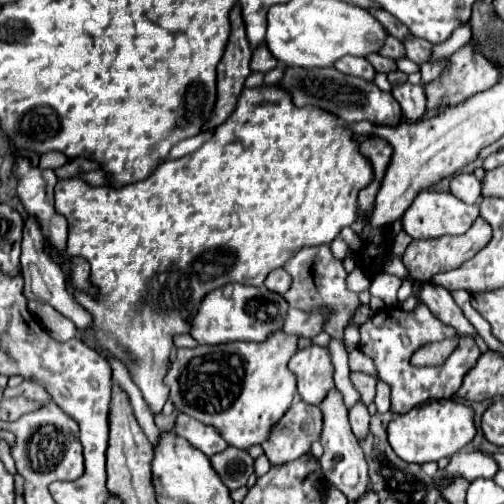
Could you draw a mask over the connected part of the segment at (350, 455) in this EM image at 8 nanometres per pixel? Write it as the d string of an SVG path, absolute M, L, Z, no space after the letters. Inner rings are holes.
M331 390L329 396L321 402L321 410L323 410L323 432L321 432L323 456L319 458L319 462L321 462L323 474L331 486L341 490L351 502L357 502L369 490L367 488L369 474L367 474L367 462L365 462L363 452L357 444L357 438L349 428L347 406L343 404L343 396L337 390Z

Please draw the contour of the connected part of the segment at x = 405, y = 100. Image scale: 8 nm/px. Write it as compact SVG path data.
M405 82L401 86L393 86L393 96L401 104L403 118L407 124L415 124L425 118L427 96L425 96L425 90L421 84L413 86L413 84Z

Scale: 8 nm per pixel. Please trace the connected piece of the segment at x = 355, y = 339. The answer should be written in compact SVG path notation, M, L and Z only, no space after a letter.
M349 324L345 328L345 340L349 340L345 342L345 349L348 353L359 346L359 326L357 324Z

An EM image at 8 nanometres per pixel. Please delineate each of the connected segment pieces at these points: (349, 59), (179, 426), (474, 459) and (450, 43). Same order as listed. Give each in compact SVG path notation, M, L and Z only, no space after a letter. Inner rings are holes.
M345 56L341 60L337 60L335 68L347 76L357 76L363 78L365 82L373 82L375 80L375 68L365 60L365 58L357 58L357 56Z
M179 414L175 428L179 436L189 440L195 448L199 448L203 454L213 456L217 452L223 452L229 444L223 440L223 436L217 432L217 428L211 428L207 424L201 424L199 420L193 420L191 416Z
M457 452L447 466L451 472L459 472L463 478L467 478L469 482L477 480L477 478L493 478L495 472L499 470L495 460L481 454L481 452Z
M465 22L463 26L459 26L453 36L445 42L445 44L439 44L437 48L433 48L433 58L431 60L437 60L437 58L443 58L443 56L451 56L455 50L459 50L467 40L471 38L471 22Z

